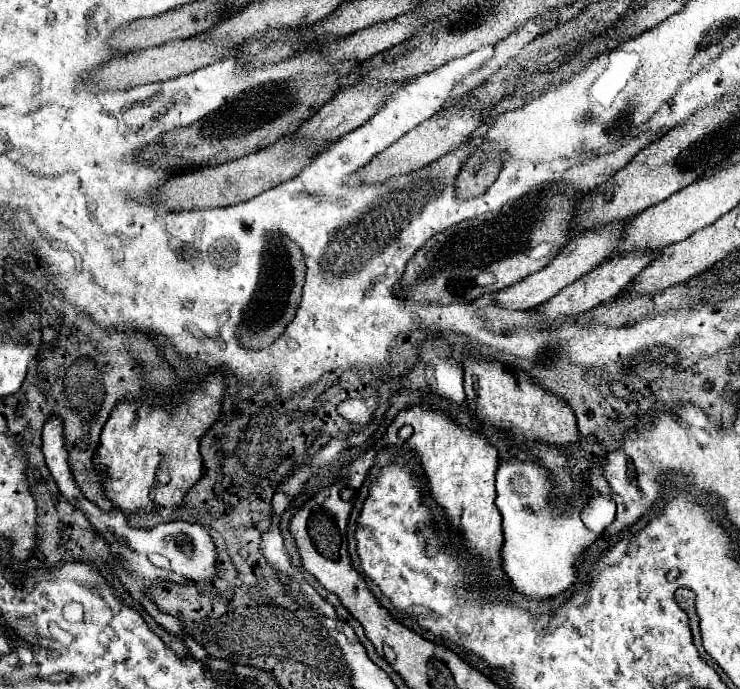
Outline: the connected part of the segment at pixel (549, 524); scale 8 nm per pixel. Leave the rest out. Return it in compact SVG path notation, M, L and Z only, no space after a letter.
M508 462L500 466L496 472L496 490L496 506L504 520L502 568L512 586L534 602L554 598L572 588L578 580L576 566L582 562L590 544L596 542L594 534L584 534L584 528L578 528L578 516L574 512L568 518L564 518L566 514L550 518L548 496L540 496L538 464L534 462Z

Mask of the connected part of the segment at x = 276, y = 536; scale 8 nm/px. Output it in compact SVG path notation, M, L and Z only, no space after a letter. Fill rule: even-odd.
M274 508L274 520L272 520L272 528L262 536L262 554L268 558L270 564L274 564L280 572L280 582L286 582L286 578L298 578L298 568L292 566L290 556L284 548L284 538L280 534L280 526L276 524L276 518L280 522L280 516L276 516L276 508Z

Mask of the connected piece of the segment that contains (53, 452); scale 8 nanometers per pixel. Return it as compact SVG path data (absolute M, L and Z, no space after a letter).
M52 416L44 424L44 454L48 454L48 462L56 462L56 458L68 458L68 452L64 450L64 436L62 436L62 422Z

